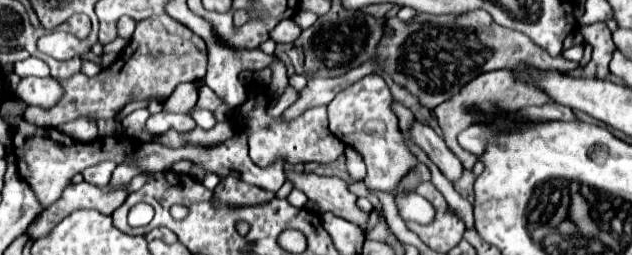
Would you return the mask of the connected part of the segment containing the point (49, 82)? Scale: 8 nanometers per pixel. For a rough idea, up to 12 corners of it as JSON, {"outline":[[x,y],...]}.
{"outline":[[25,77],[17,87],[27,105],[51,109],[61,101],[61,83]]}

